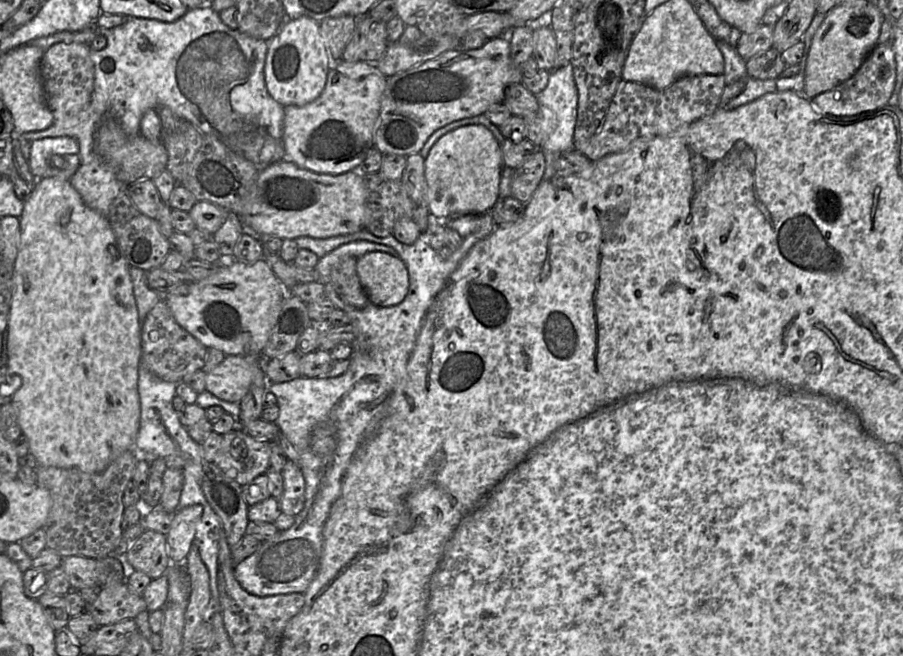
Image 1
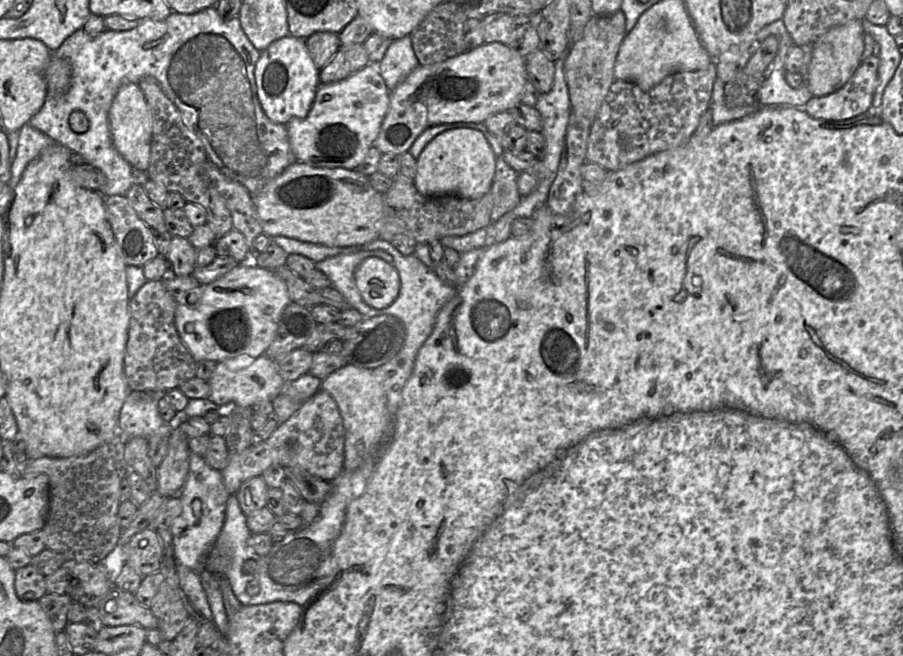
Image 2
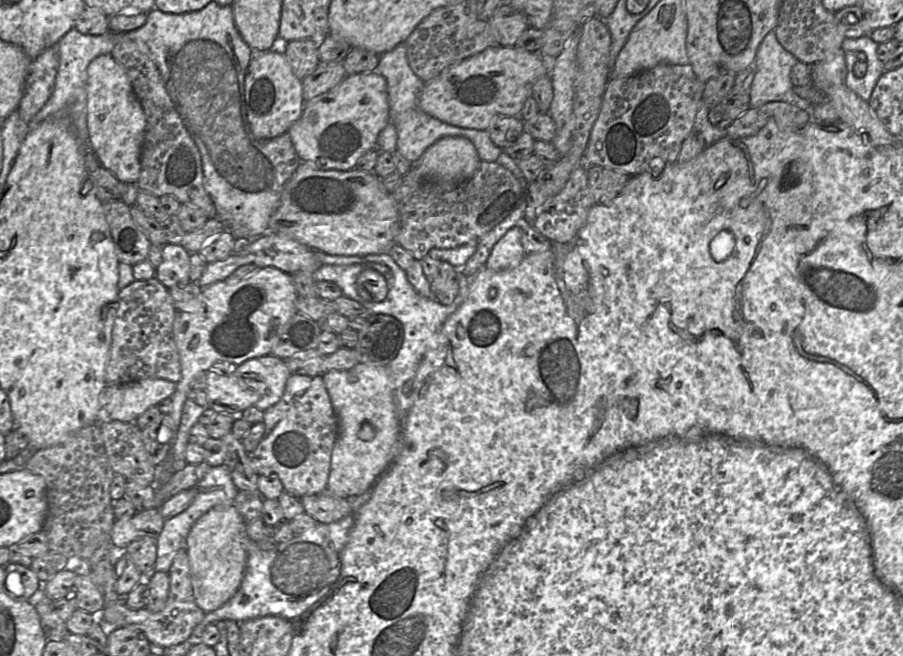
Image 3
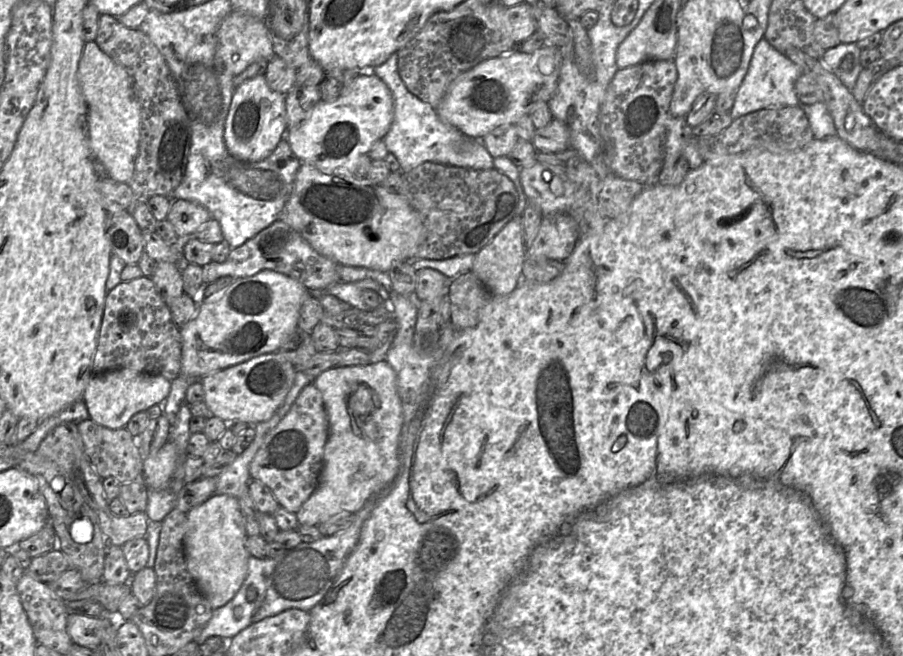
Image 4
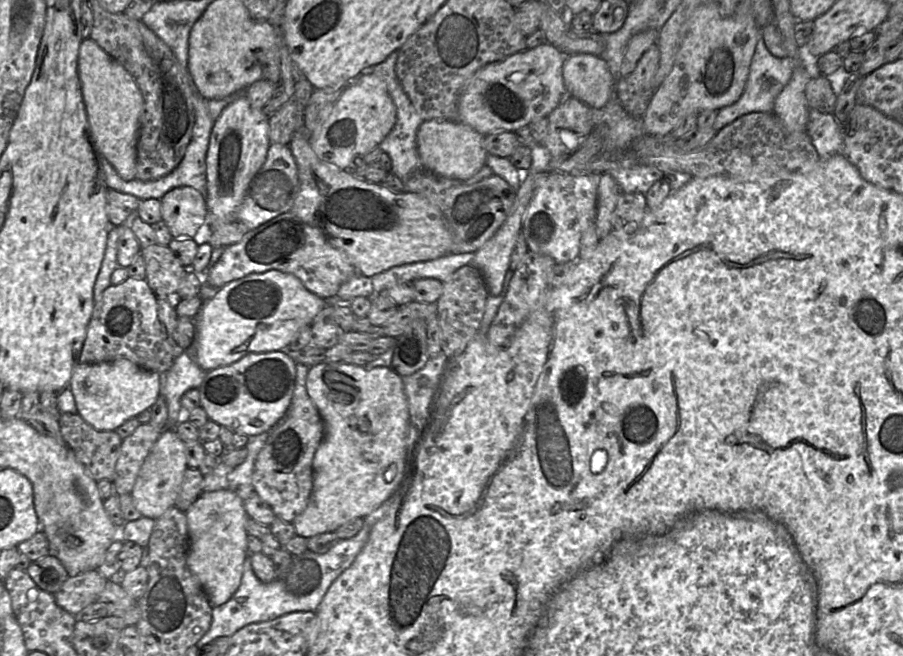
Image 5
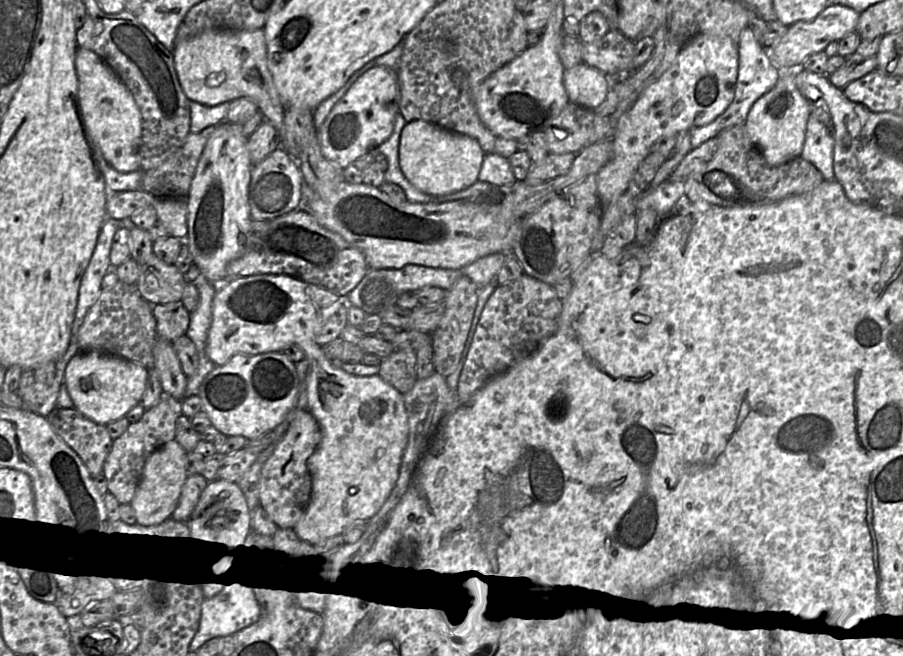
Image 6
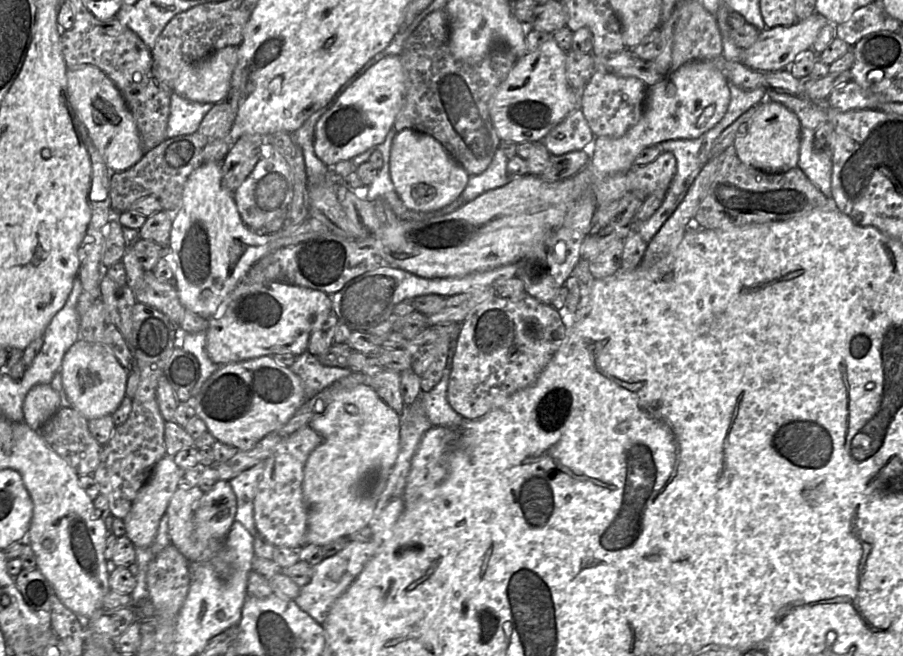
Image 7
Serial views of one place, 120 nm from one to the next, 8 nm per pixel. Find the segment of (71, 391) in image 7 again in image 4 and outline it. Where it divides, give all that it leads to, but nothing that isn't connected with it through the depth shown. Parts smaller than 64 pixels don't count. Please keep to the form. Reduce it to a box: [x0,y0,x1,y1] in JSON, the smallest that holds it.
[82,368,171,429]

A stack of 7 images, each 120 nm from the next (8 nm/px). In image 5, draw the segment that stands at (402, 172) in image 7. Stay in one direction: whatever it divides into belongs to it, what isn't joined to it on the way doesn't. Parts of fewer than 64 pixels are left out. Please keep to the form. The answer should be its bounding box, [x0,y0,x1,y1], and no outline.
[417,120,488,182]

